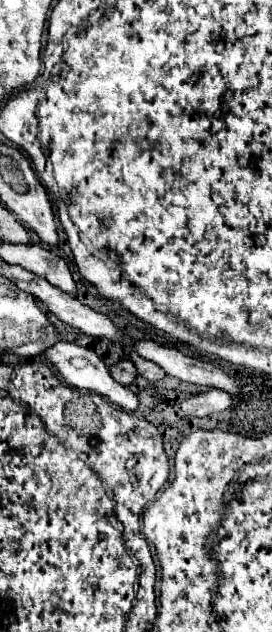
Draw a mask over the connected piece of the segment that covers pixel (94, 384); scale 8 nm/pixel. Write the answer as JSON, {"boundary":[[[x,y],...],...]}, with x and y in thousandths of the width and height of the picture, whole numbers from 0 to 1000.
{"boundary":[[[210,541],[210,544],[195,544],[188,551],[165,554],[158,570],[165,570],[173,576],[188,576],[195,585],[202,585],[254,611],[268,611],[268,614],[283,614],[283,617],[320,617],[320,620],[371,623],[371,627],[386,627],[401,636],[423,636],[423,639],[438,639],[438,642],[452,642],[452,646],[467,646],[467,649],[496,649],[504,639],[511,639],[504,627],[496,627],[467,611],[445,611],[445,608],[430,608],[430,604],[408,598],[401,582],[379,576],[379,570],[371,570],[335,551],[305,551],[305,547],[276,544],[276,541]]]}

